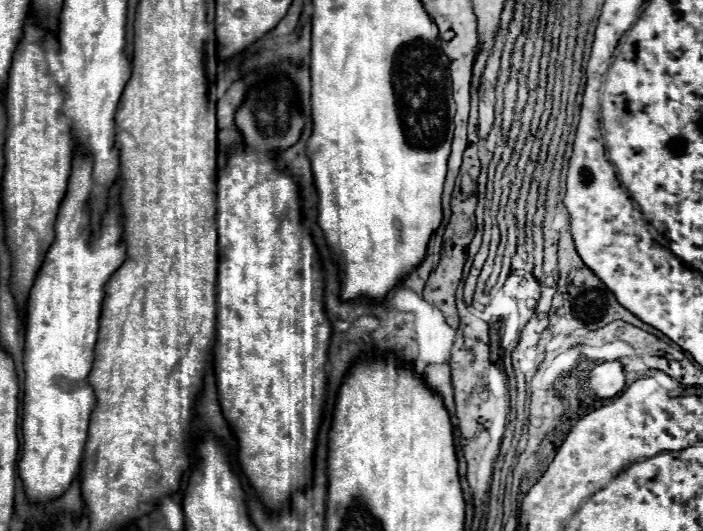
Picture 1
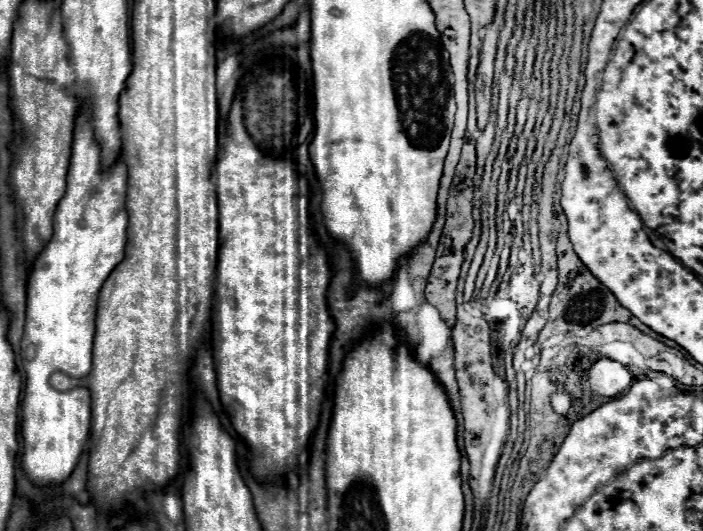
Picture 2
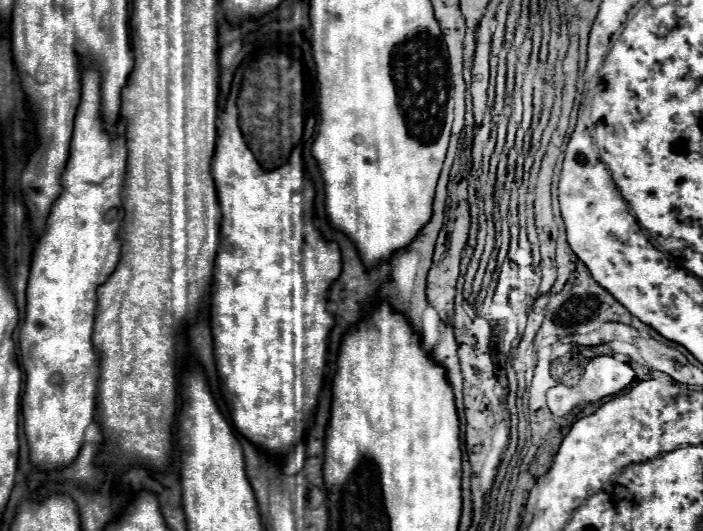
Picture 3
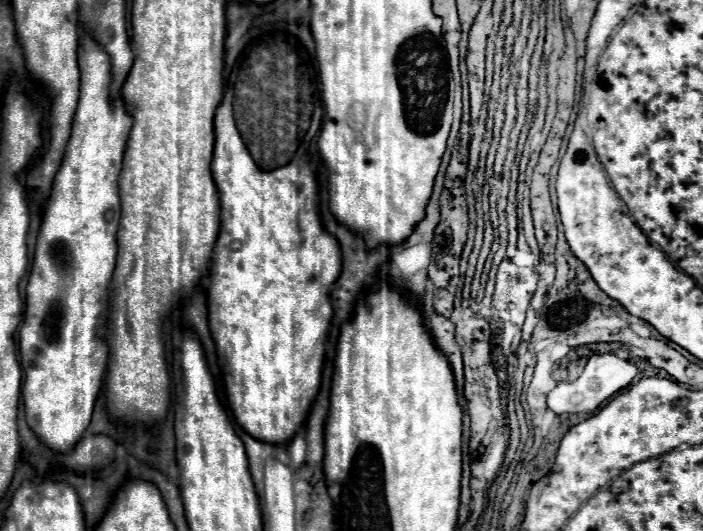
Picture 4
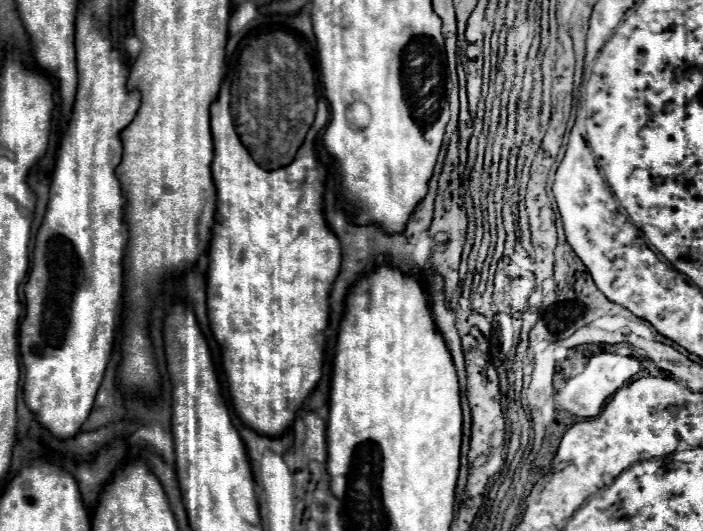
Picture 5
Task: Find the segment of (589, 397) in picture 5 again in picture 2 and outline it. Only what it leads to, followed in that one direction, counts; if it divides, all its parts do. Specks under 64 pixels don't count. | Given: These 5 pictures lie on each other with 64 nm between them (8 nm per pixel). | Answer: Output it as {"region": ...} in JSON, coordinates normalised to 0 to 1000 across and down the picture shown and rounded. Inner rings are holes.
{"region":[[[853,674],[851,682],[842,685],[842,693],[836,701],[836,716],[839,716],[839,731],[845,742],[876,746],[896,723],[899,708],[896,708],[893,693],[885,689],[882,682]],[[791,738],[785,746],[785,768],[794,776],[794,780],[805,780],[808,768],[811,768],[811,746],[808,742],[799,742],[799,738]]]}

